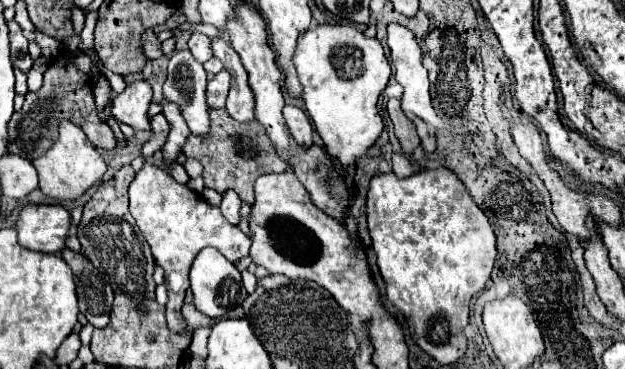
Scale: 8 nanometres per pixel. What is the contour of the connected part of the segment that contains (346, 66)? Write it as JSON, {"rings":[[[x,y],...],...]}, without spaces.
{"rings":[[[324,24],[324,26],[316,26],[314,30],[308,30],[300,36],[292,62],[296,66],[298,80],[304,88],[306,112],[308,112],[316,132],[324,140],[328,154],[332,158],[336,158],[340,162],[344,174],[348,174],[348,168],[352,164],[356,164],[356,160],[368,152],[368,148],[378,140],[378,136],[384,128],[382,118],[378,114],[378,106],[376,106],[380,92],[386,88],[386,84],[390,80],[390,64],[384,56],[384,48],[376,38],[366,38],[360,30],[356,30],[352,26]]]}

